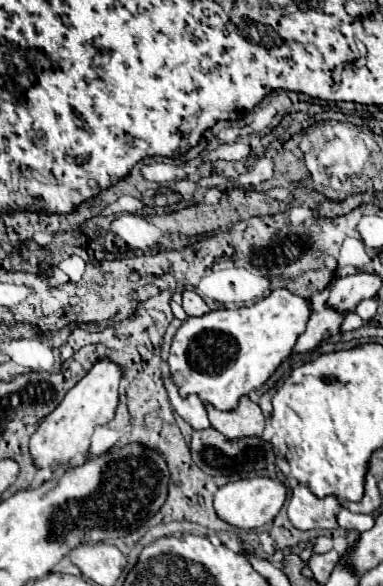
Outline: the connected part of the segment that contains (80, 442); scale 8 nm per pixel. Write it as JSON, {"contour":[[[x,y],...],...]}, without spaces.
{"contour":[[[100,360],[94,368],[64,396],[58,408],[44,418],[34,436],[30,438],[30,456],[36,468],[72,468],[90,448],[90,436],[96,426],[102,426],[114,418],[118,406],[118,388],[122,380],[122,368],[110,360]]]}

